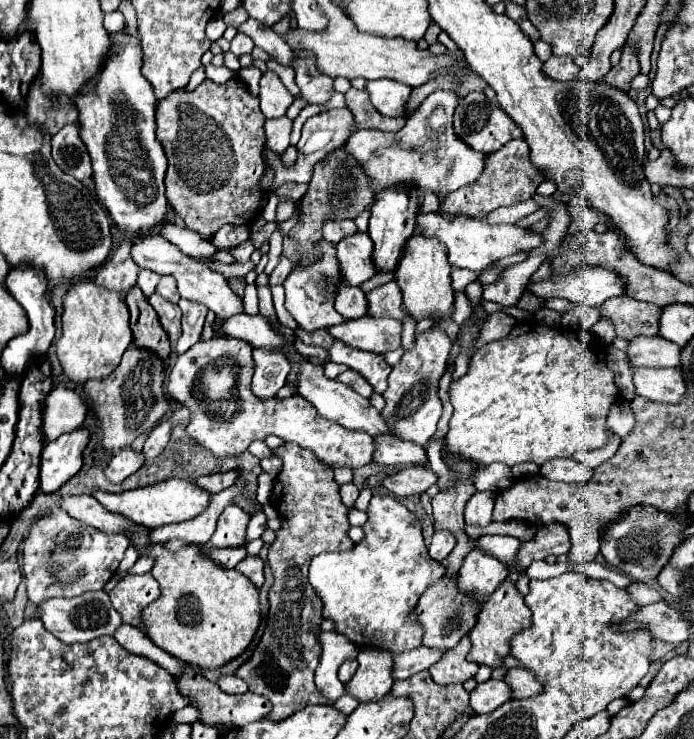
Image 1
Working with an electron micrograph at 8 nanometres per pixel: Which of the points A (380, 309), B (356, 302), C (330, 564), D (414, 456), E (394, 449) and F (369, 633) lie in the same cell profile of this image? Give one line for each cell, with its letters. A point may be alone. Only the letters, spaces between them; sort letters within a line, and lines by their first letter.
A
B
C F
D E

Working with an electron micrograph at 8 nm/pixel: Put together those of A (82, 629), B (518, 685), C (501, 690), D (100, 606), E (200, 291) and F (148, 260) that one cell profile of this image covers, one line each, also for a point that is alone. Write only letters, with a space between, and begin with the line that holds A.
A D
B
C
E F

